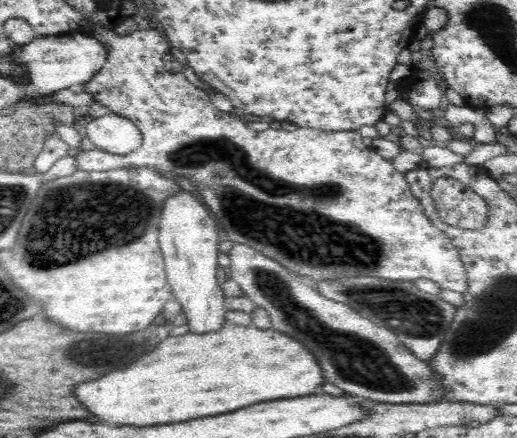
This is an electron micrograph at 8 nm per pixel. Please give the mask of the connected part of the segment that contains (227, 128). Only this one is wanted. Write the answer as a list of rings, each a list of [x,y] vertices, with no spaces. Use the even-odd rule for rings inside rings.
[[[93,22],[90,25],[90,33],[106,47],[108,51],[107,63],[97,72],[93,79],[86,81],[84,88],[83,85],[80,85],[79,88],[91,94],[95,102],[109,108],[113,114],[124,116],[131,120],[141,132],[142,145],[131,154],[112,158],[107,152],[98,148],[93,149],[93,151],[81,151],[74,156],[77,170],[109,171],[129,166],[139,168],[145,166],[191,179],[197,184],[197,195],[212,212],[225,238],[234,241],[235,244],[243,244],[260,251],[294,274],[307,279],[312,284],[321,280],[355,276],[381,278],[393,282],[411,282],[417,278],[425,277],[425,279],[438,283],[441,289],[457,291],[461,295],[467,293],[468,279],[465,268],[461,263],[458,249],[445,233],[438,227],[435,227],[435,224],[431,220],[427,219],[419,200],[413,195],[407,180],[404,178],[405,173],[401,173],[393,167],[391,158],[383,157],[372,150],[371,147],[366,147],[363,144],[363,137],[357,130],[323,131],[311,127],[298,127],[294,131],[286,131],[277,125],[264,131],[251,130],[247,126],[247,122],[245,123],[239,119],[238,113],[219,111],[211,102],[209,95],[205,91],[191,85],[182,73],[175,74],[175,71],[167,71],[165,66],[163,66],[163,56],[169,52],[171,48],[170,43],[167,38],[159,34],[154,26],[148,30],[134,29],[131,33],[118,35],[111,28],[107,29],[107,27],[101,26],[101,24]]]

